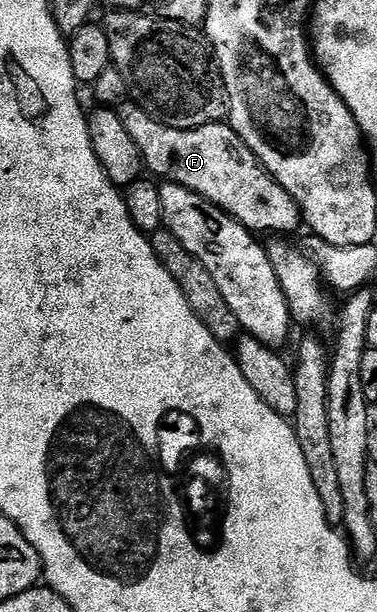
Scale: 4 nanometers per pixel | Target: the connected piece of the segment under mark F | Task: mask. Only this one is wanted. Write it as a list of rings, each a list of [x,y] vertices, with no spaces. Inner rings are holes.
[[[131,100],[121,102],[118,109],[126,133],[133,138],[134,144],[138,144],[138,152],[142,152],[142,160],[149,175],[165,182],[173,182],[182,188],[190,188],[190,192],[198,192],[198,196],[210,200],[210,204],[222,208],[231,218],[257,235],[288,236],[291,230],[301,229],[300,205],[292,199],[290,192],[286,192],[286,188],[282,188],[282,184],[272,179],[272,175],[256,159],[254,152],[250,152],[248,145],[232,131],[231,125],[215,122],[202,128],[183,130],[162,124]]]

